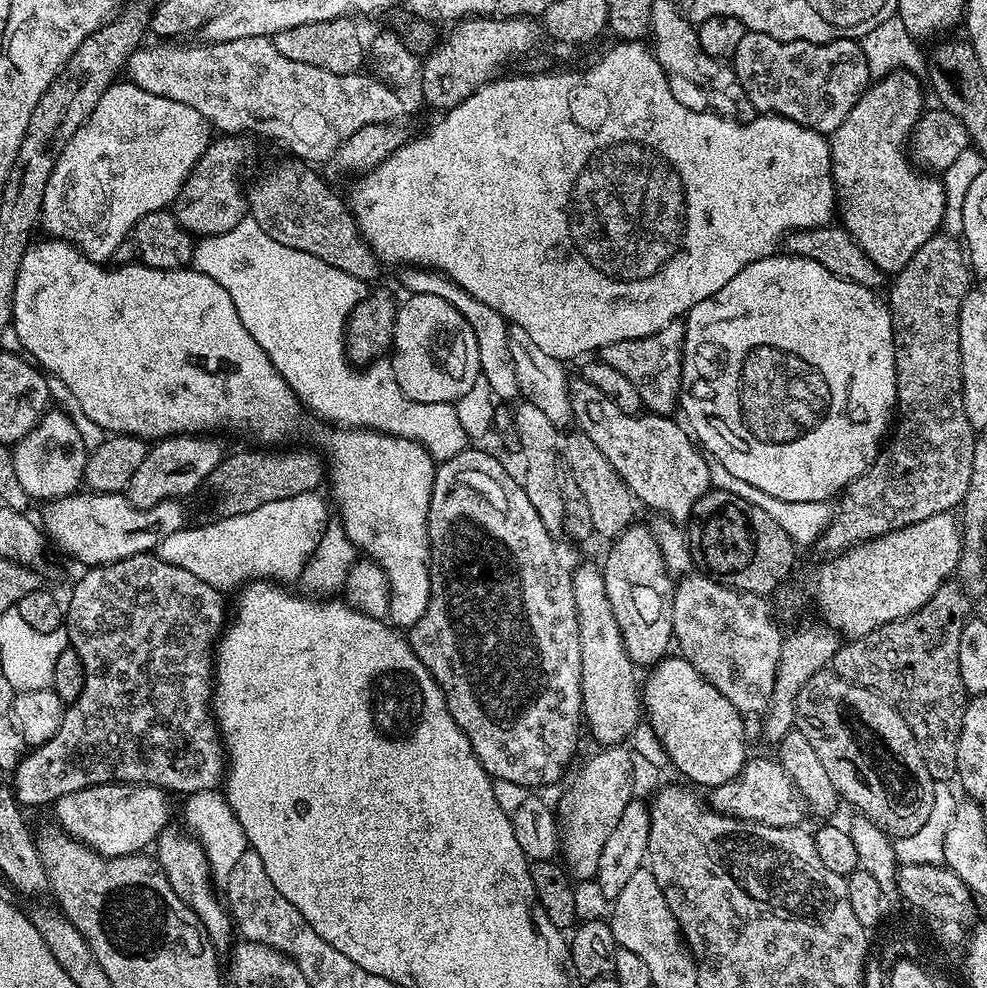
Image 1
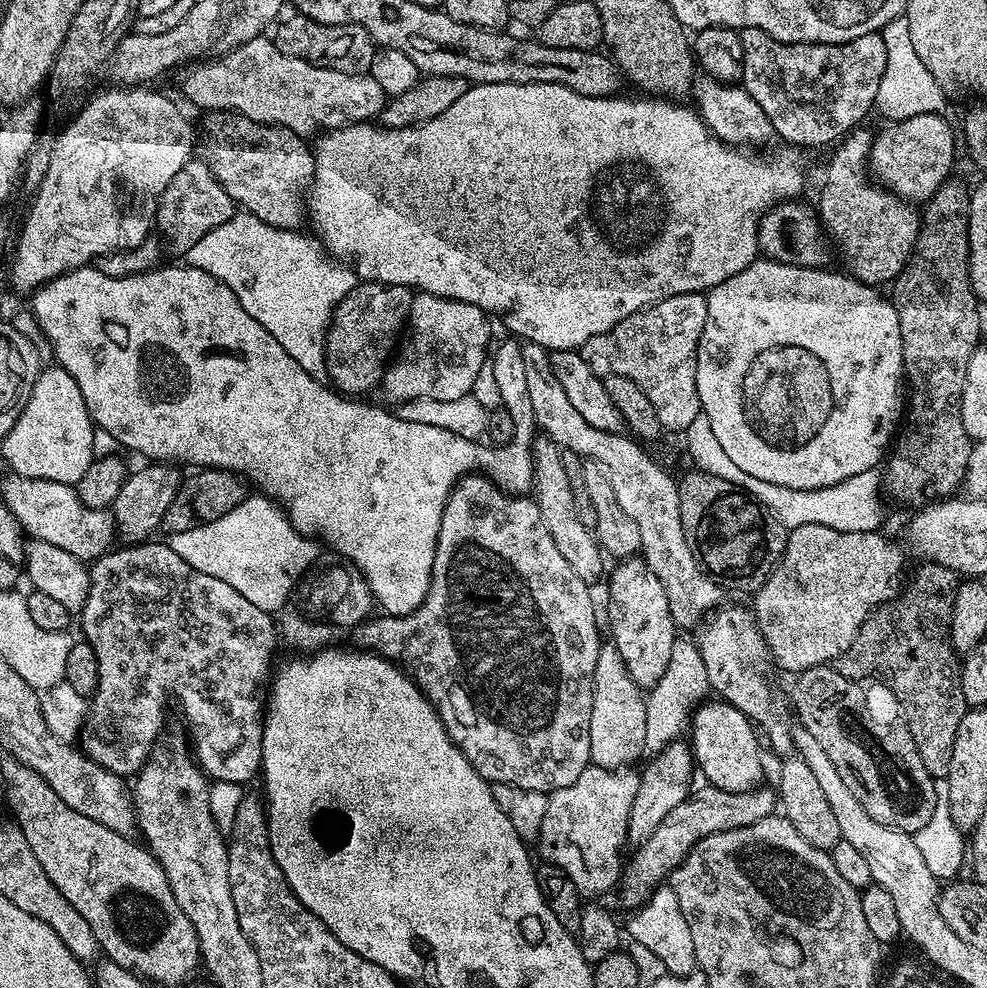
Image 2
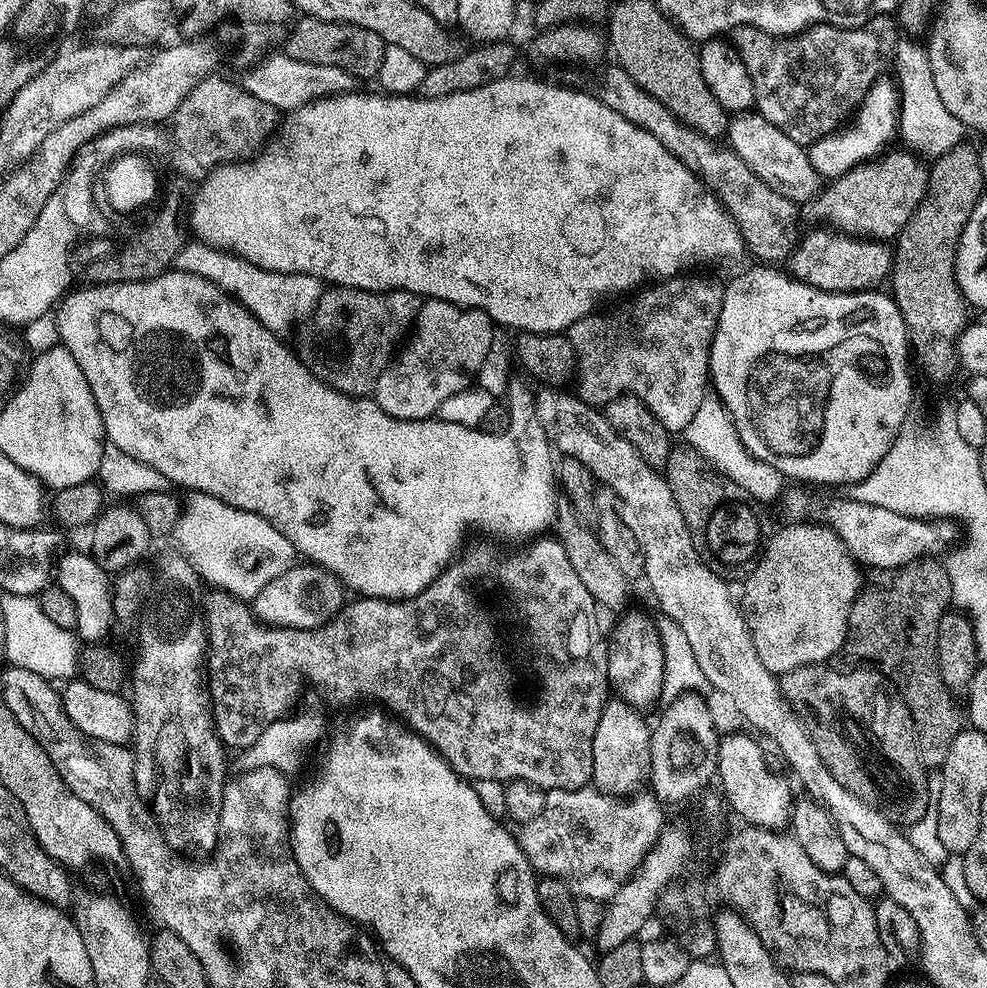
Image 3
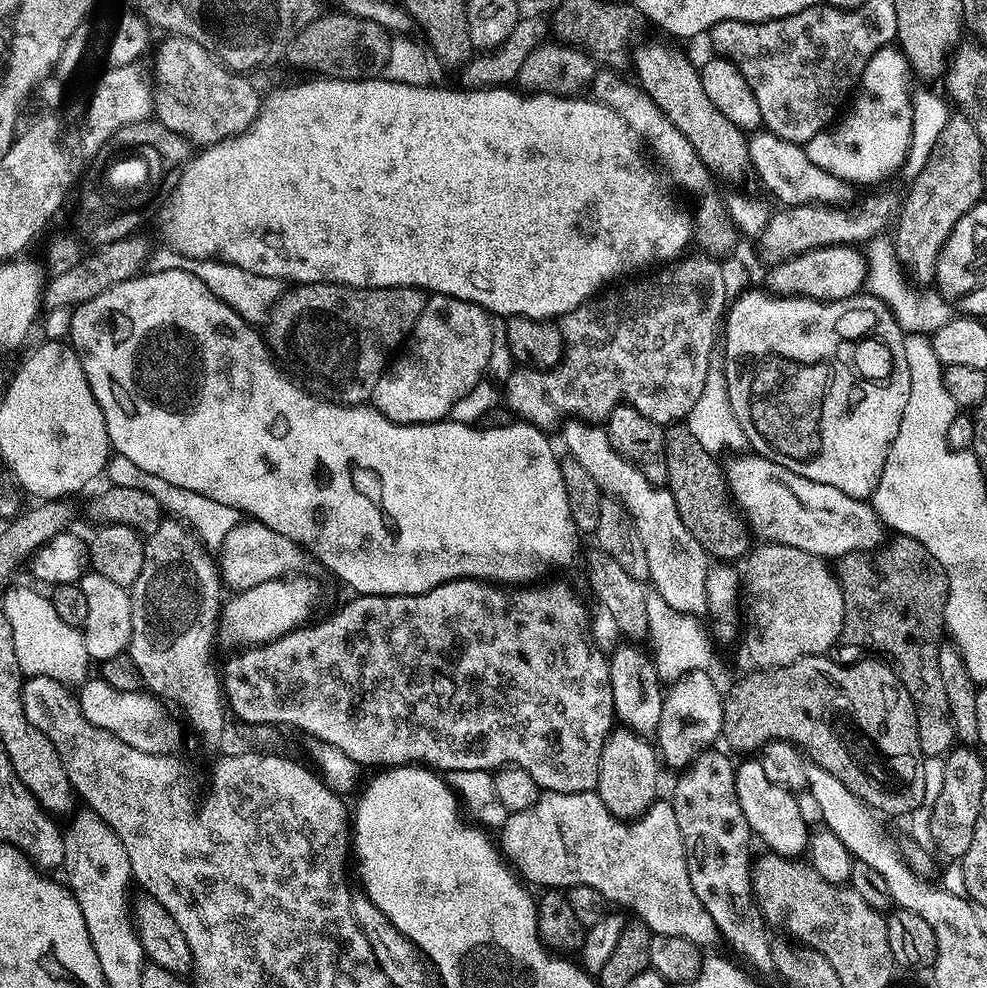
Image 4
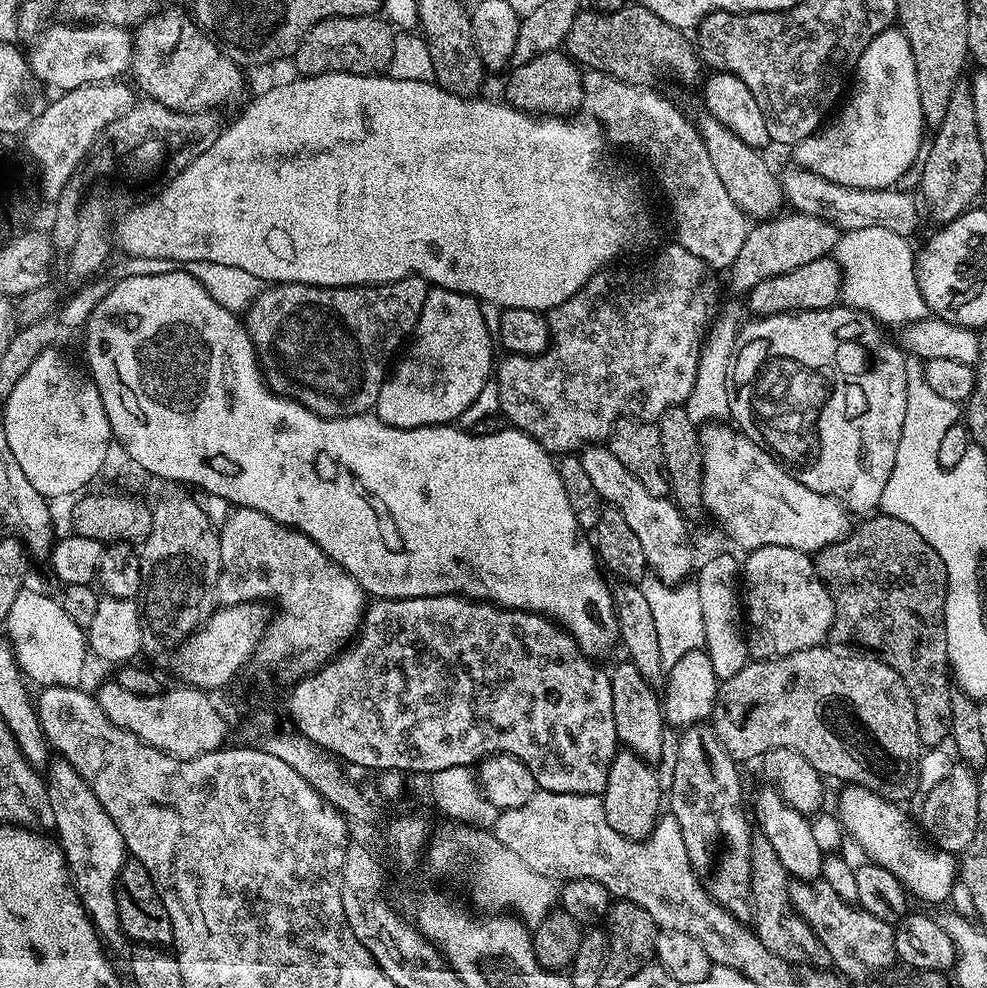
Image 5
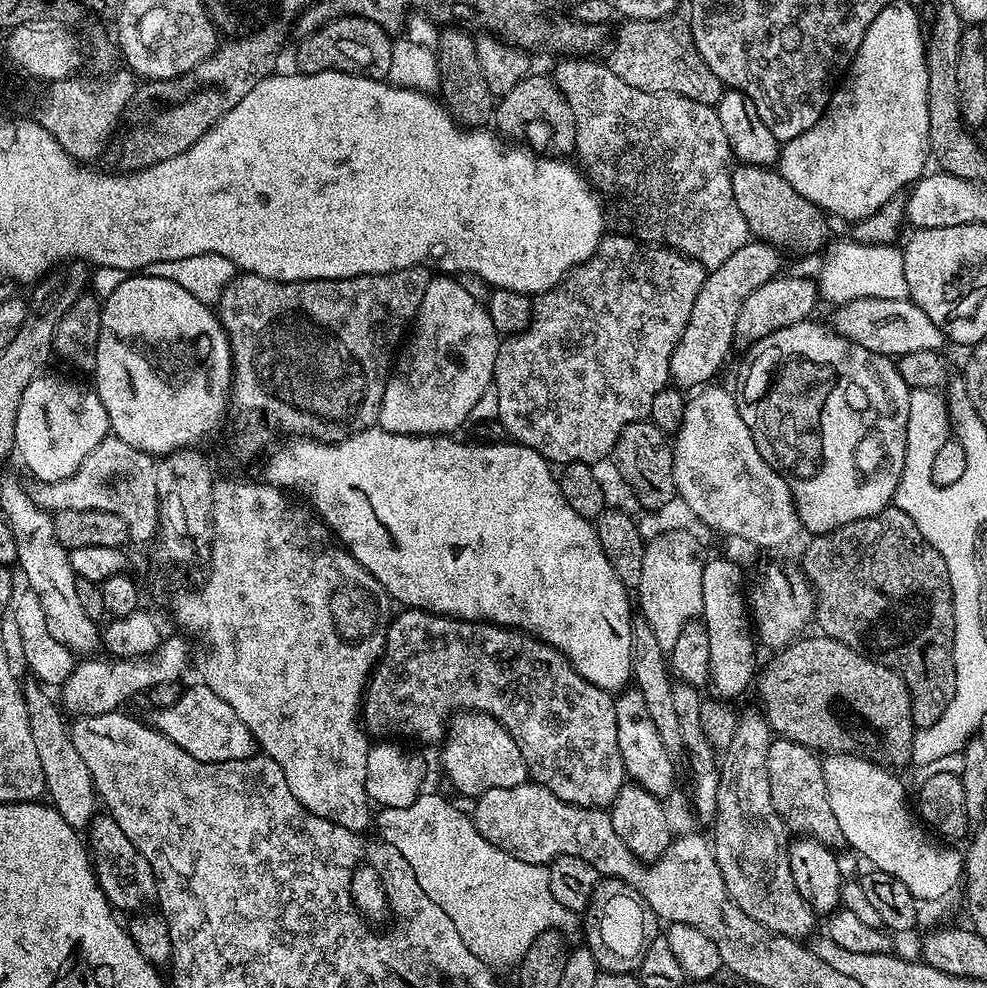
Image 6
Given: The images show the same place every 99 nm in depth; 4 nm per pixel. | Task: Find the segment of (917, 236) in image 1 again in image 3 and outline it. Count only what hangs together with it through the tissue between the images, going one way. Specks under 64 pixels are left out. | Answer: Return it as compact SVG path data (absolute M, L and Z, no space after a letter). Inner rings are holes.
M816 226L813 232L805 231L803 233L802 239L799 244L796 245L795 251L792 252L792 255L788 257L786 261L786 268L789 273L795 279L801 280L804 284L809 284L814 286L818 290L826 290L827 292L867 292L869 290L876 290L881 287L880 283L887 281L889 279L891 270L892 270L892 257L894 255L893 249L889 247L887 243L878 241L873 238L861 238L858 236L851 236L847 232L841 232L839 230L833 230L828 226Z

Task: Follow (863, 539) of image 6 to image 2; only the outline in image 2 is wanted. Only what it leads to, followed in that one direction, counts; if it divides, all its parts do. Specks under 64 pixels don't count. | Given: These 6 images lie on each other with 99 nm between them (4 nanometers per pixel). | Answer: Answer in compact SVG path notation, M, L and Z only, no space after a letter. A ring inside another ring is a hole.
M927 562L921 563L921 568L911 576L910 579L903 585L902 591L895 600L880 605L874 609L870 615L864 620L864 624L858 630L858 634L852 643L852 649L848 652L843 652L834 662L835 670L838 674L842 674L842 678L854 680L857 682L875 682L884 684L898 698L900 708L904 712L904 717L908 723L910 734L914 738L914 746L918 746L918 758L922 758L922 766L926 766L926 770L933 776L947 777L950 770L950 758L954 755L954 734L958 734L958 722L962 722L964 713L968 711L968 703L962 694L962 682L960 681L960 666L961 661L958 659L958 653L952 648L950 642L950 614L952 613L952 603L956 597L956 585L958 583L957 573L952 572L946 566L941 564L930 564Z

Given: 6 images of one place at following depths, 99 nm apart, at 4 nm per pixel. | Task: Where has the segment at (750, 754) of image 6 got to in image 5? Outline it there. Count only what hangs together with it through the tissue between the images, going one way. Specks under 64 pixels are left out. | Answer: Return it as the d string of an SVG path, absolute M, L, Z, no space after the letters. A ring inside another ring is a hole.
M765 838L752 841L750 854L750 870L752 871L752 911L754 913L754 931L756 937L778 958L791 964L806 964L810 968L827 969L832 959L822 946L822 942L814 934L814 930L805 922L800 913L792 906L790 877L788 871L778 862L778 854L774 854L774 846Z

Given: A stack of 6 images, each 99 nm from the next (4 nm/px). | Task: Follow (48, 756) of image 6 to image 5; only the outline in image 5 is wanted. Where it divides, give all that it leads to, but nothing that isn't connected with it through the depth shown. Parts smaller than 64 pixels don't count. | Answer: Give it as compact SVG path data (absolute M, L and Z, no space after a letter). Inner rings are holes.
M53 759L46 768L46 783L56 823L54 836L64 852L68 872L72 875L72 884L75 885L82 906L87 910L88 917L92 919L92 925L96 928L100 939L109 949L120 948L126 944L126 937L118 918L116 897L120 871L126 859L122 834L118 834L114 818L106 814L102 802L94 798L94 790L90 790L82 774L74 770L69 760Z

